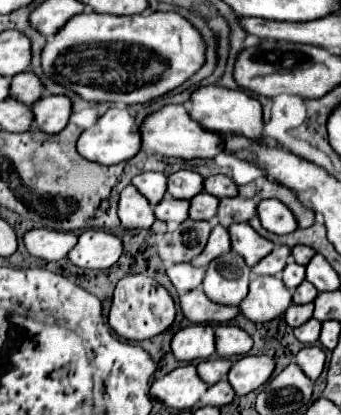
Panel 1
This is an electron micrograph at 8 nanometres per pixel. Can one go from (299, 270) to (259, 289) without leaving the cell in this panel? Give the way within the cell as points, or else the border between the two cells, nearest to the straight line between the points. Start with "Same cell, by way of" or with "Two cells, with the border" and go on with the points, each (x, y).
Two cells, with the border (280, 275), (282, 277), (283, 283), (285, 283), (285, 285), (292, 292)

